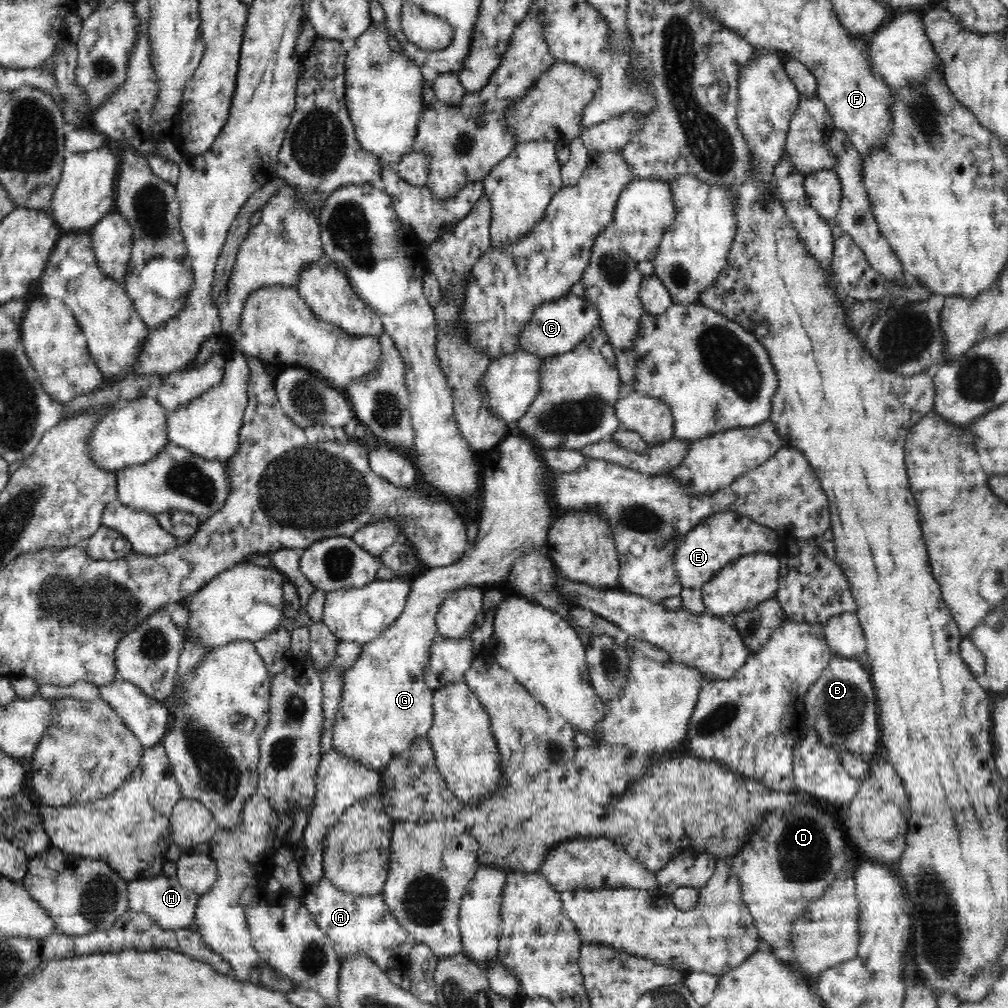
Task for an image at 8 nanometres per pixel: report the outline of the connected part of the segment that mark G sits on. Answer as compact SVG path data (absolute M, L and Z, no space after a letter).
M511 430L497 444L486 462L482 478L484 501L481 509L479 531L472 546L465 551L458 562L450 566L429 569L411 581L411 591L401 616L393 622L379 638L364 645L358 660L345 672L343 695L333 726L333 744L344 756L381 772L400 753L408 750L416 737L427 734L434 722L434 689L425 681L425 670L430 658L430 650L437 635L436 618L444 601L454 592L466 588L498 587L506 584L514 563L528 553L543 551L547 544L548 528L556 515L552 505L552 490L546 483L546 465L541 456L541 448L533 440L519 431Z

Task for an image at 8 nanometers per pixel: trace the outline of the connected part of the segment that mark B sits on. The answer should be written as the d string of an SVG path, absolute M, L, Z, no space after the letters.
M833 654L828 666L806 690L804 702L808 721L828 746L837 751L849 750L866 759L876 754L881 742L877 698L870 670L860 665L859 658L851 659Z

